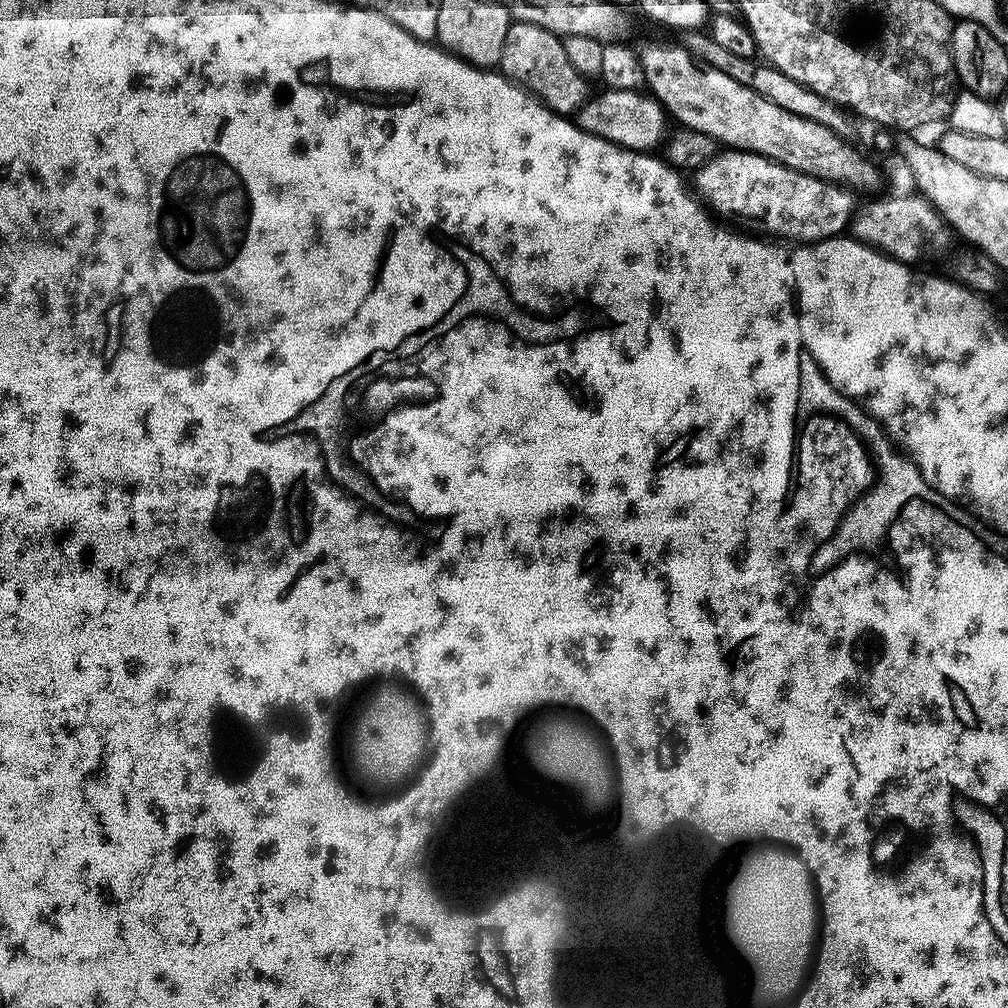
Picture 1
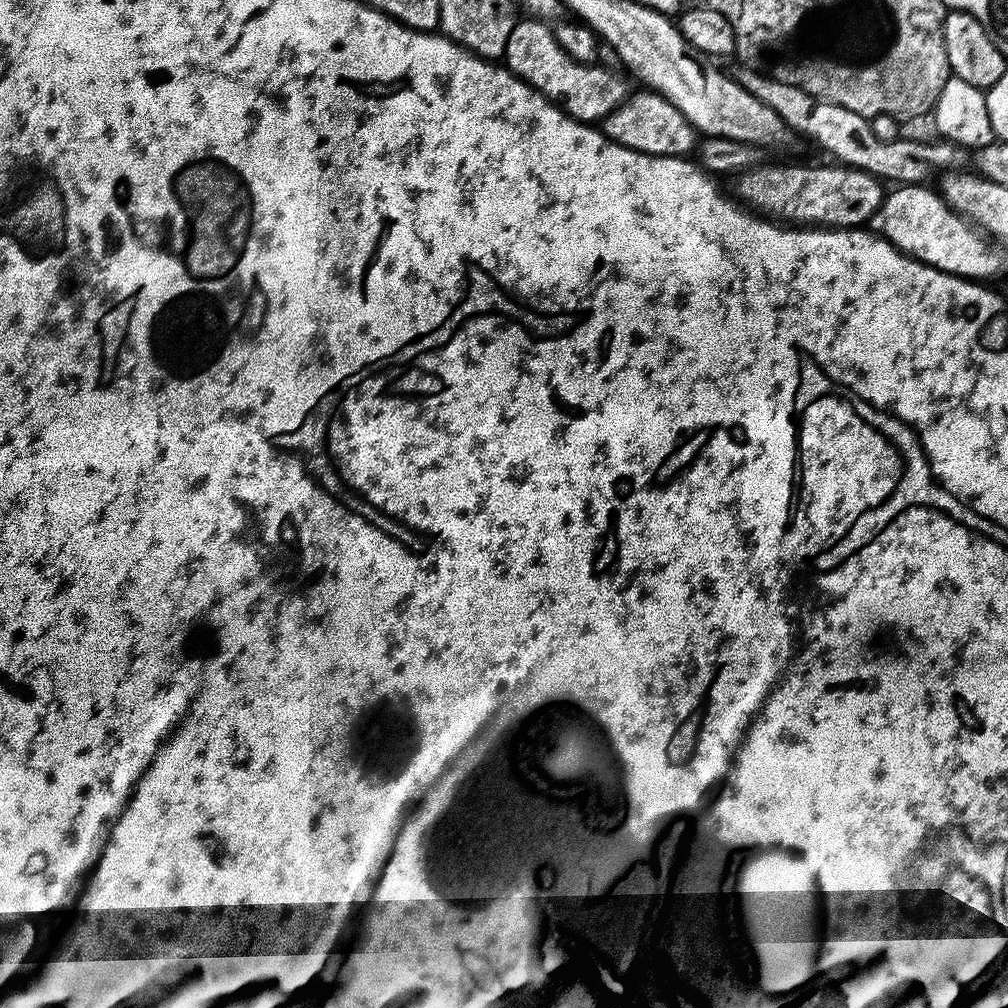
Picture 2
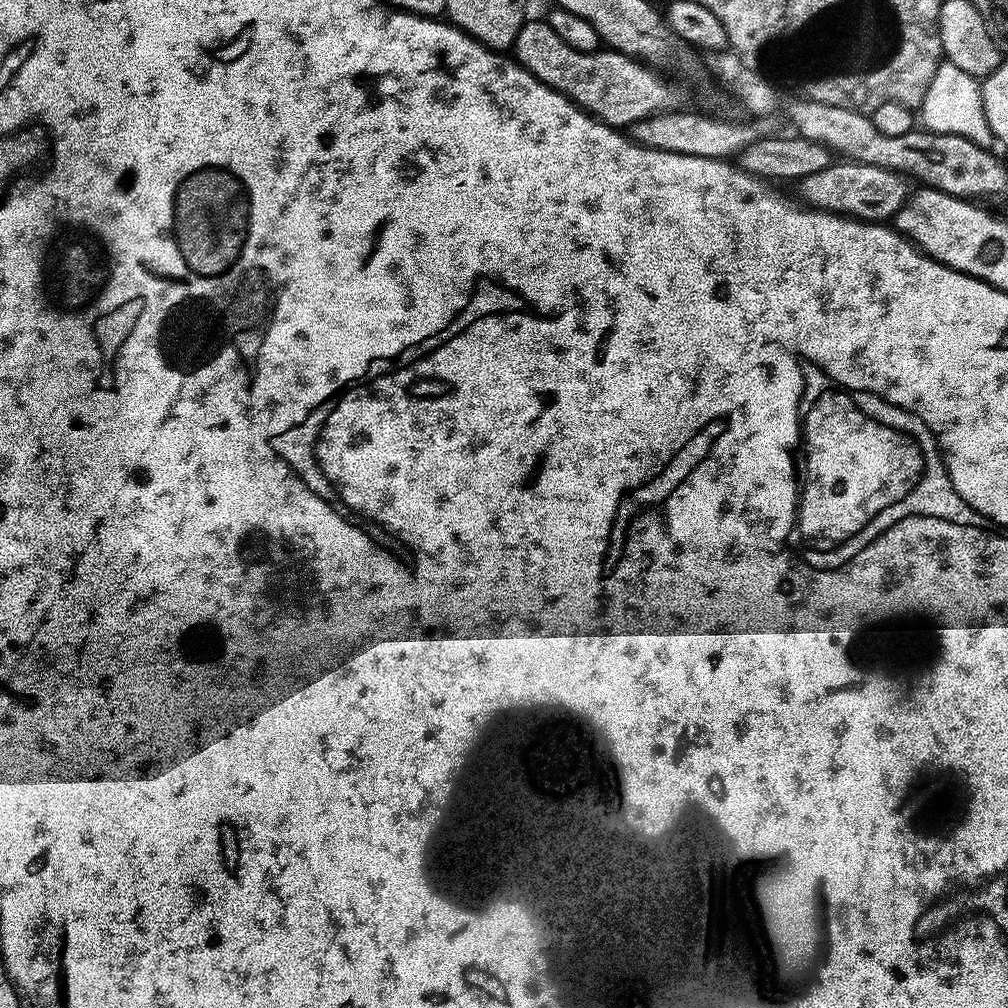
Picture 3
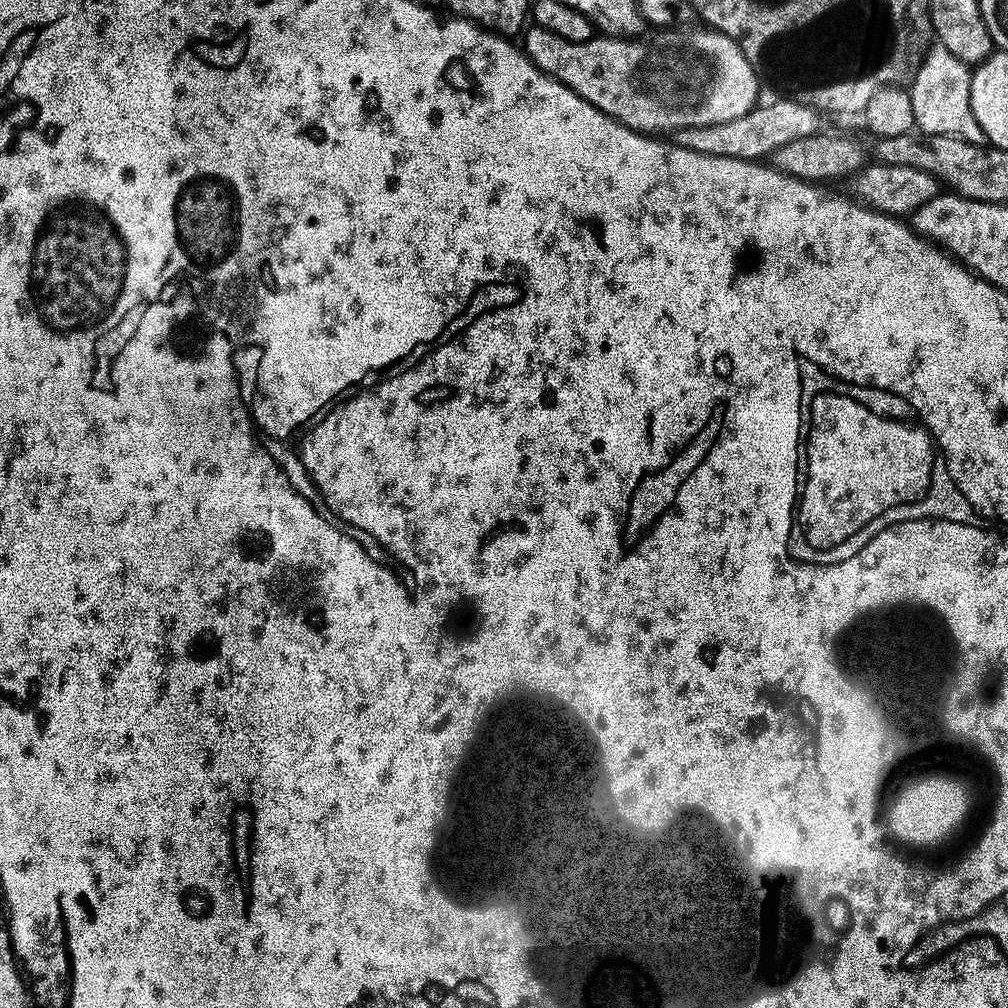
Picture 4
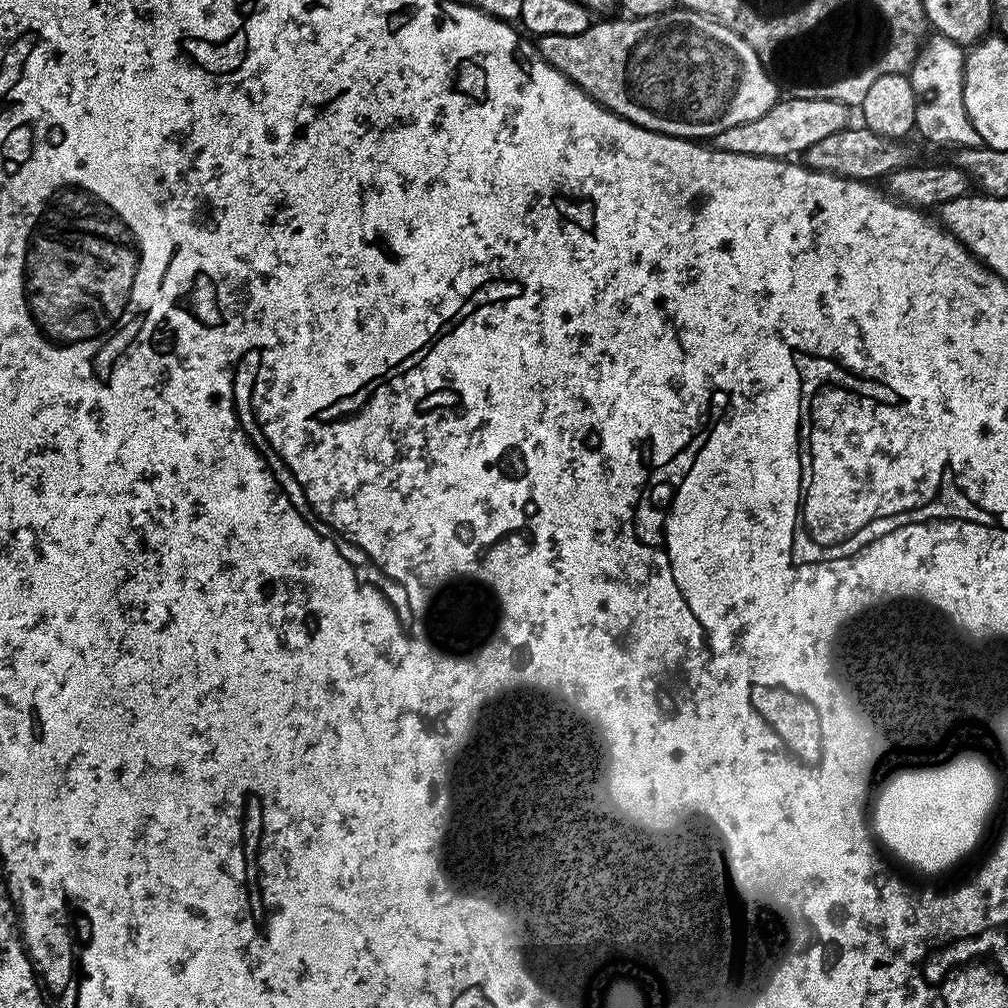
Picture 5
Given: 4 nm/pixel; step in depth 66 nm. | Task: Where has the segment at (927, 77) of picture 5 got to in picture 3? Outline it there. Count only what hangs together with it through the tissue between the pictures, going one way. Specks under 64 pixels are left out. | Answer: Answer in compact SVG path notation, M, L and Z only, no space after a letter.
M941 62L936 67L934 78L918 105L920 120L924 123L921 125L927 131L958 134L962 138L970 138L970 142L974 142L978 146L991 149L994 137L986 122L984 100L980 96L980 90L981 85L978 83L977 77L966 74L966 70L958 70L958 66Z

